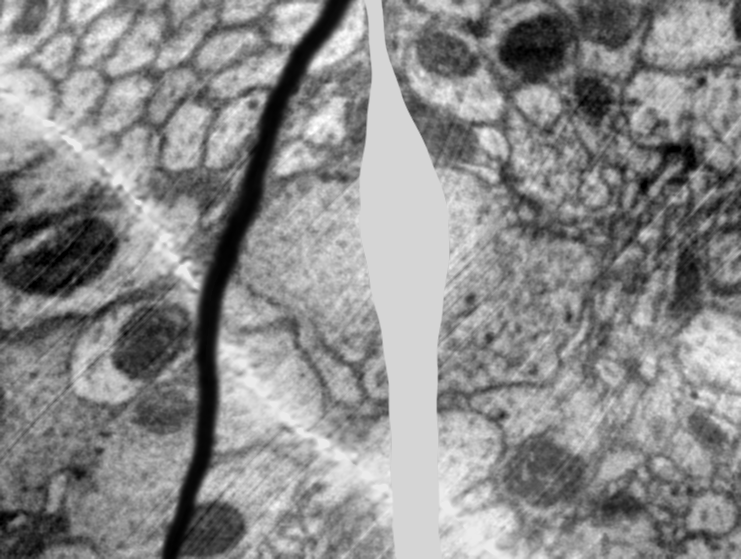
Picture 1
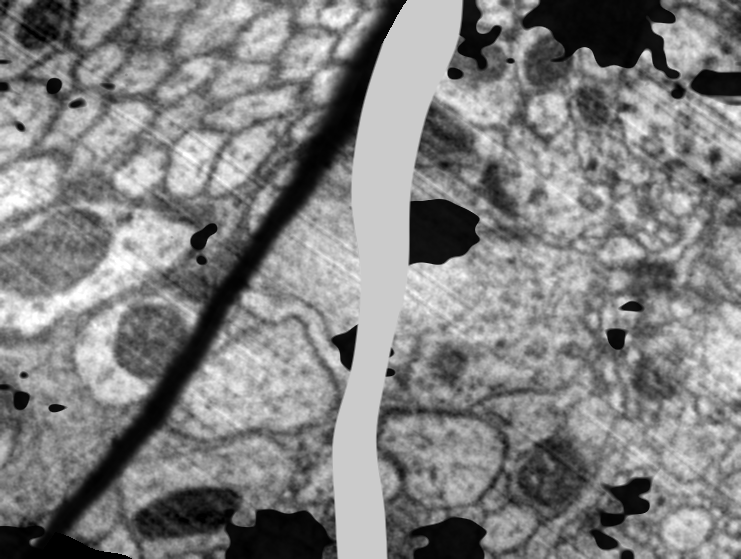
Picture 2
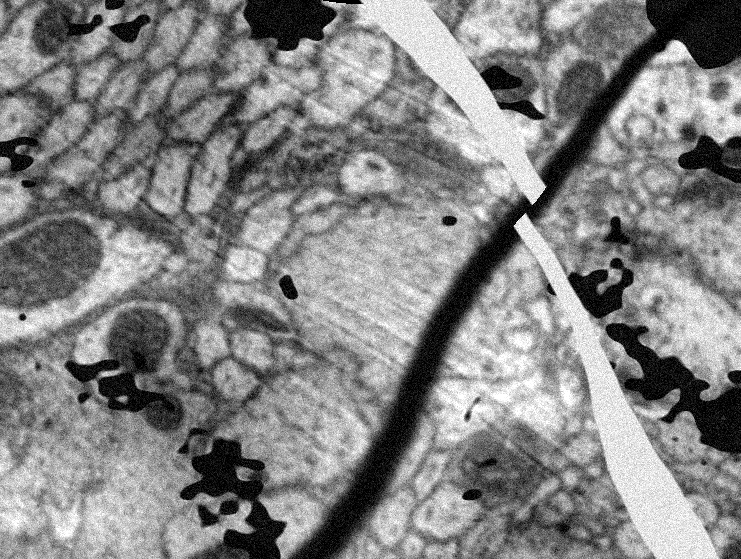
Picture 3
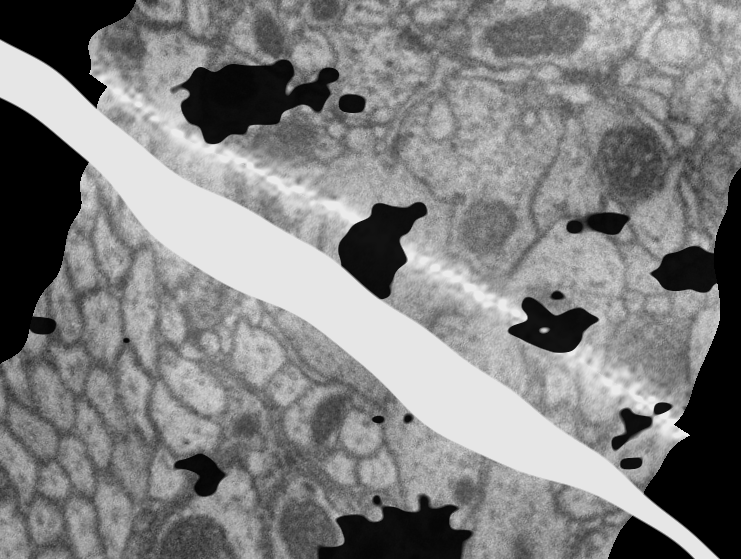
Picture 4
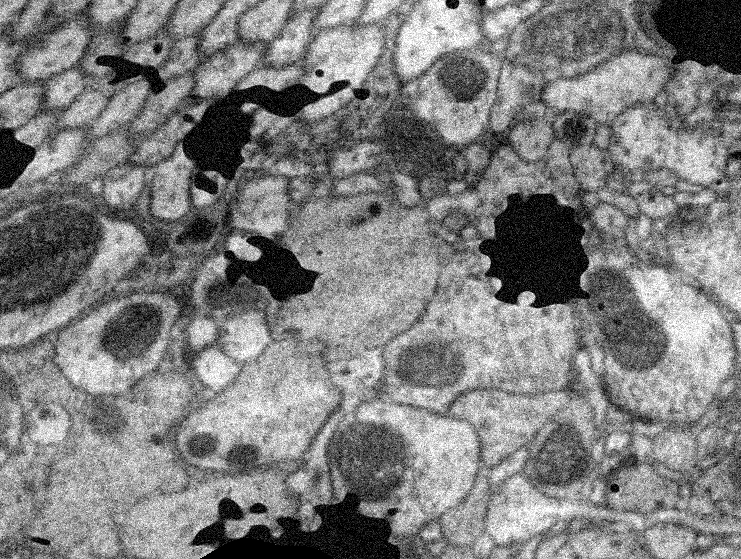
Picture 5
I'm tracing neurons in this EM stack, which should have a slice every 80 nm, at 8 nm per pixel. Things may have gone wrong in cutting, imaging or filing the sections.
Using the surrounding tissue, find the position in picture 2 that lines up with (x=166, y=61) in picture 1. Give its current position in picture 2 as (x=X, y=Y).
(x=196, y=78)

